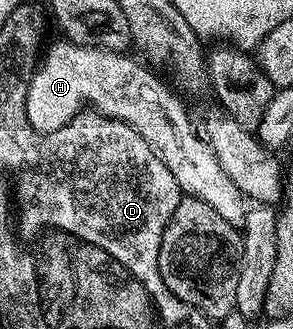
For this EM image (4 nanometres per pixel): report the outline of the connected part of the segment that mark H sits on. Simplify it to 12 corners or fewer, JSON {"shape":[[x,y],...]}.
{"shape":[[60,41],[26,95],[28,123],[83,103],[156,150],[185,196],[244,226],[246,197],[184,103],[131,54]]}

